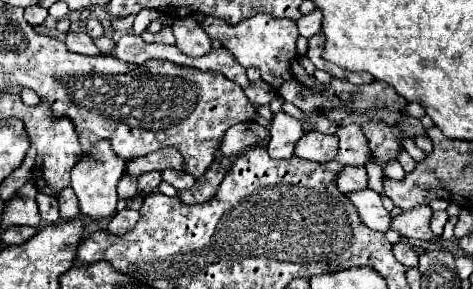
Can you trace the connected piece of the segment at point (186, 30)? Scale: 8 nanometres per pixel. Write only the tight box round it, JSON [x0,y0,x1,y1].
[172,17,212,57]

